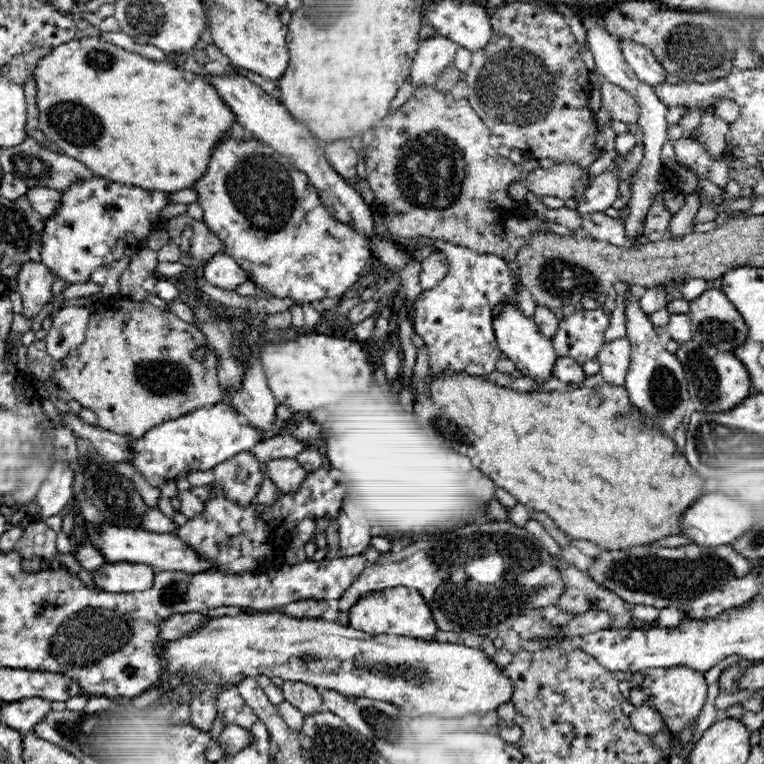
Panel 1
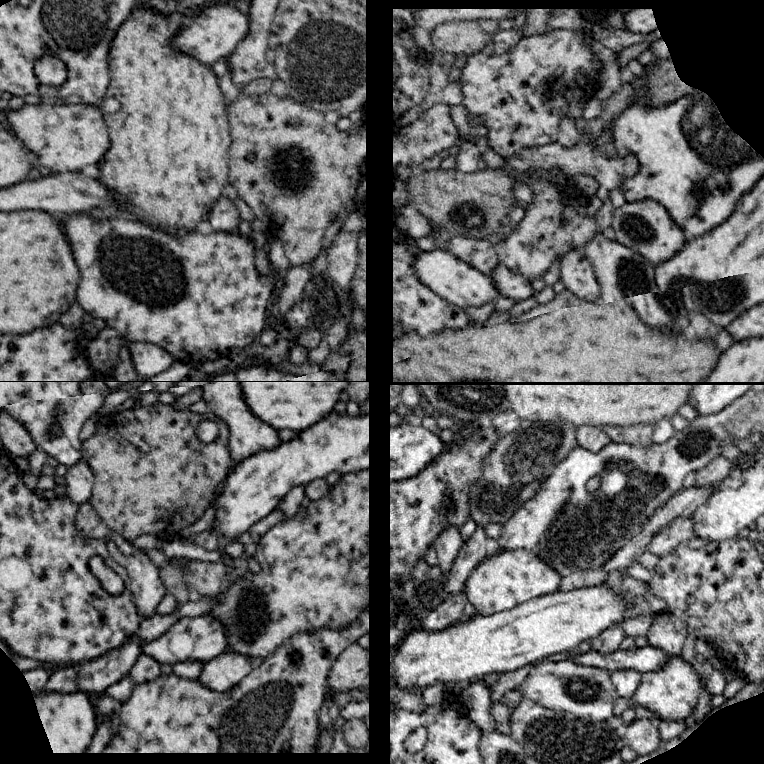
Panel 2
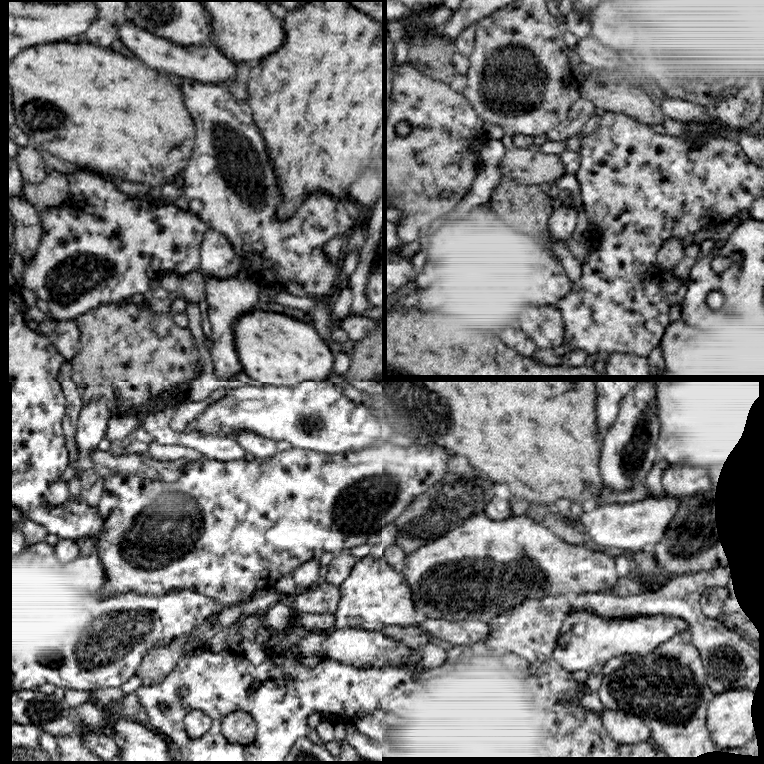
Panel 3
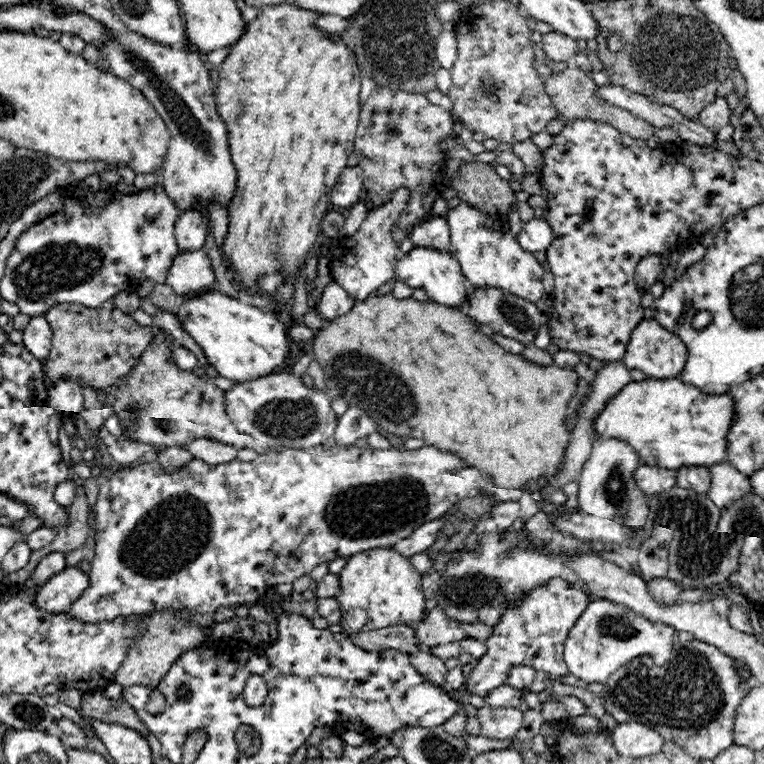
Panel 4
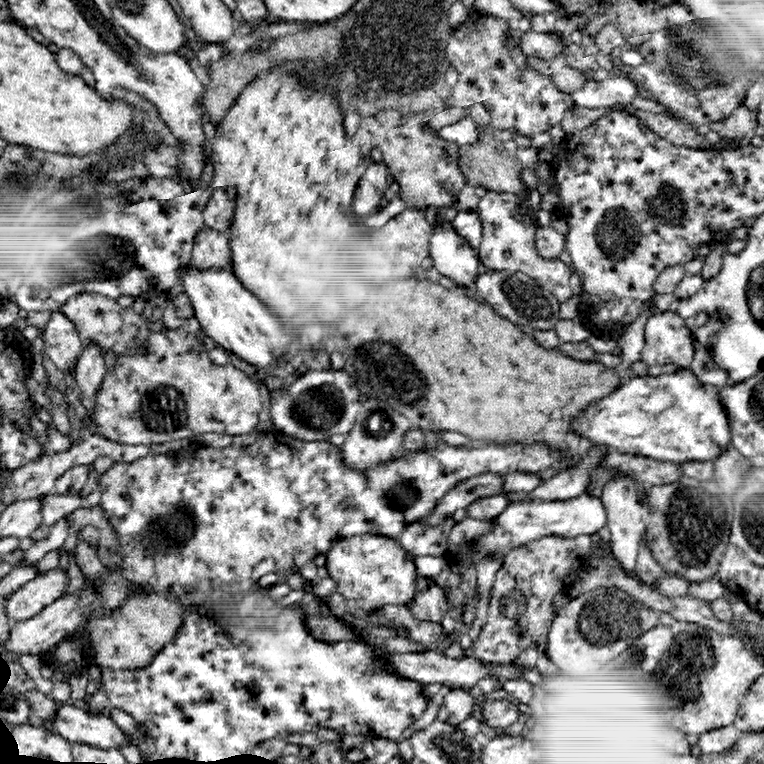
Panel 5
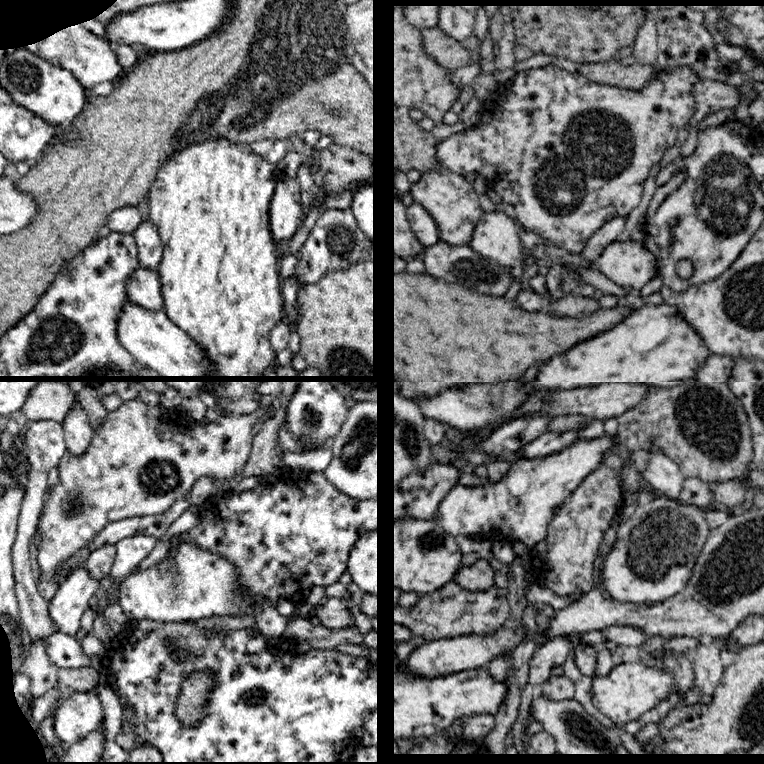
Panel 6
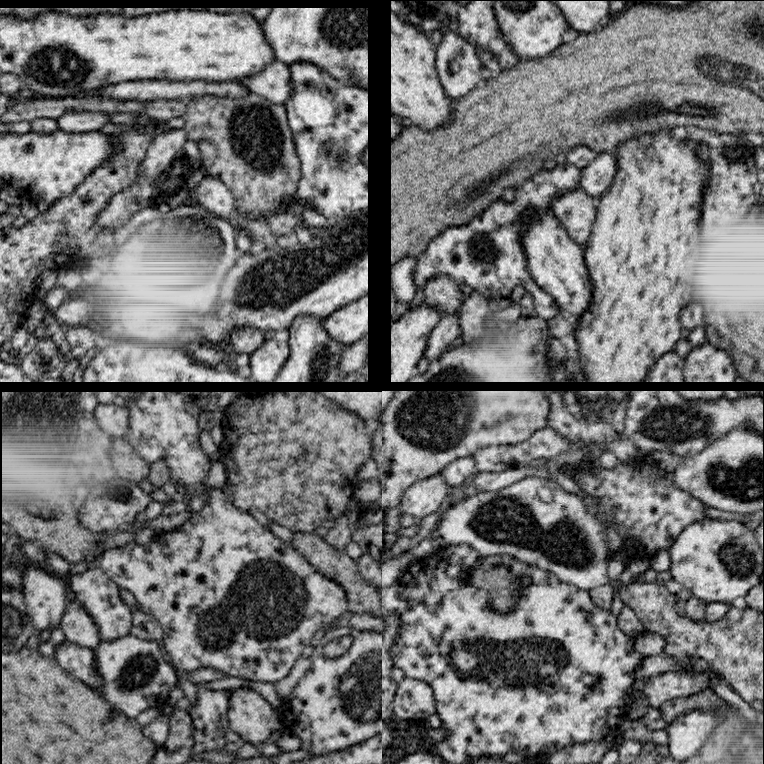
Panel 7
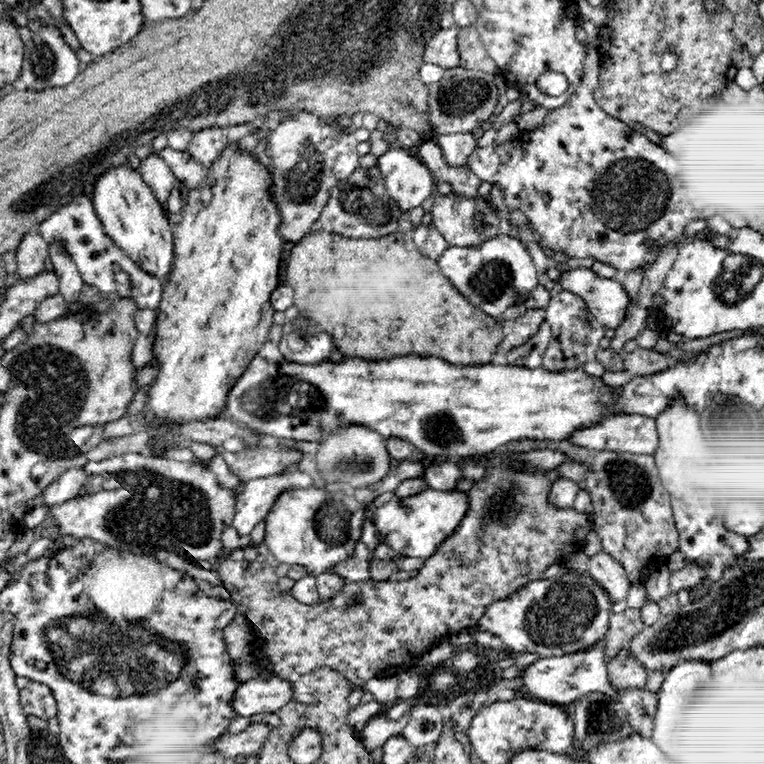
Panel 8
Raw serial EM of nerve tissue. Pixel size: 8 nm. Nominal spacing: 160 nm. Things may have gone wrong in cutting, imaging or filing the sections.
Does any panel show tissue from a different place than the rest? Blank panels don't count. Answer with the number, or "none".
none

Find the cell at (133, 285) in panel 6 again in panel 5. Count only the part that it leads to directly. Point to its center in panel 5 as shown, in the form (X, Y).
(212, 250)

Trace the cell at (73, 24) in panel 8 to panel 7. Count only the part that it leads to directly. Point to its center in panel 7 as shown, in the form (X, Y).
(534, 26)

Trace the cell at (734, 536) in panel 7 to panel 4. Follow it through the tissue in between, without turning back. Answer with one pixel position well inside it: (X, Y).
(384, 585)

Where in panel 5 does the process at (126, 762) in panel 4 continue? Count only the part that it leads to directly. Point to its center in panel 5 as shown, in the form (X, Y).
(98, 729)

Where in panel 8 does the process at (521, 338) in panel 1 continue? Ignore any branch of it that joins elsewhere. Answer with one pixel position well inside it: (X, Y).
(407, 179)

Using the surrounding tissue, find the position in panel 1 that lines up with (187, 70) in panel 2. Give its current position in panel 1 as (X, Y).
(384, 29)

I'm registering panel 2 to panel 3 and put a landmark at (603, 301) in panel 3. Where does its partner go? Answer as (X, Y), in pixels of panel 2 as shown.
(534, 226)

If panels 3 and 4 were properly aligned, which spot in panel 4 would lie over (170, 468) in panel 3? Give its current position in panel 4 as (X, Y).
(174, 474)

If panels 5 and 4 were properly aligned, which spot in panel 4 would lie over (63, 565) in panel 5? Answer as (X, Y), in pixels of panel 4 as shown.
(64, 571)

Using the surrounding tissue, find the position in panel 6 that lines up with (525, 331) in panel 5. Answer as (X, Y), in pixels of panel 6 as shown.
(503, 305)

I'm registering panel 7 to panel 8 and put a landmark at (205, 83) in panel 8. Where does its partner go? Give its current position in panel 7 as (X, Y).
(607, 96)

